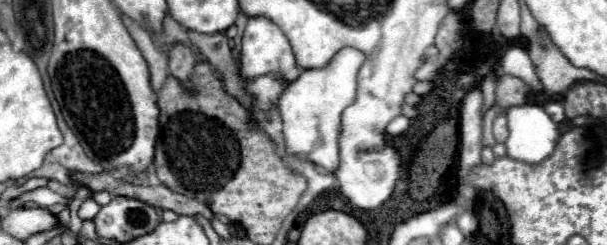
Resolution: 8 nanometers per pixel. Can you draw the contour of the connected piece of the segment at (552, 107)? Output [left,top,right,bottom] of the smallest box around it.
[545,101,565,123]

